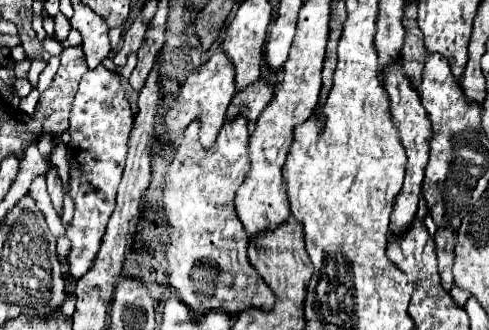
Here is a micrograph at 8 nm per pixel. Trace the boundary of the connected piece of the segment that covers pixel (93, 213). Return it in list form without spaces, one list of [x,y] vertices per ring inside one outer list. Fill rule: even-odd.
[[[103,64],[95,70],[89,70],[79,82],[79,90],[75,94],[69,114],[69,196],[75,202],[75,216],[67,226],[67,238],[71,240],[69,272],[73,278],[81,278],[91,268],[99,252],[107,220],[115,210],[115,194],[125,168],[131,128],[133,114],[125,98],[119,74],[107,70]]]

